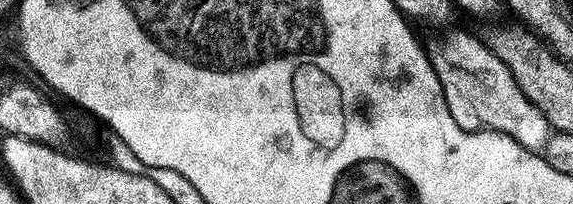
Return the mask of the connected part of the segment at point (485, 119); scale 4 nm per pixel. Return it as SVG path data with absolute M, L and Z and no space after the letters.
M459 31L457 33L447 33L432 49L429 49L431 66L435 69L437 79L443 88L445 103L453 115L453 119L462 129L484 129L496 130L498 133L508 134L515 142L535 152L540 152L551 134L551 128L546 119L537 111L537 107L526 99L513 79L512 72L509 71L505 63L493 54L488 47L486 40L474 37L471 33Z

